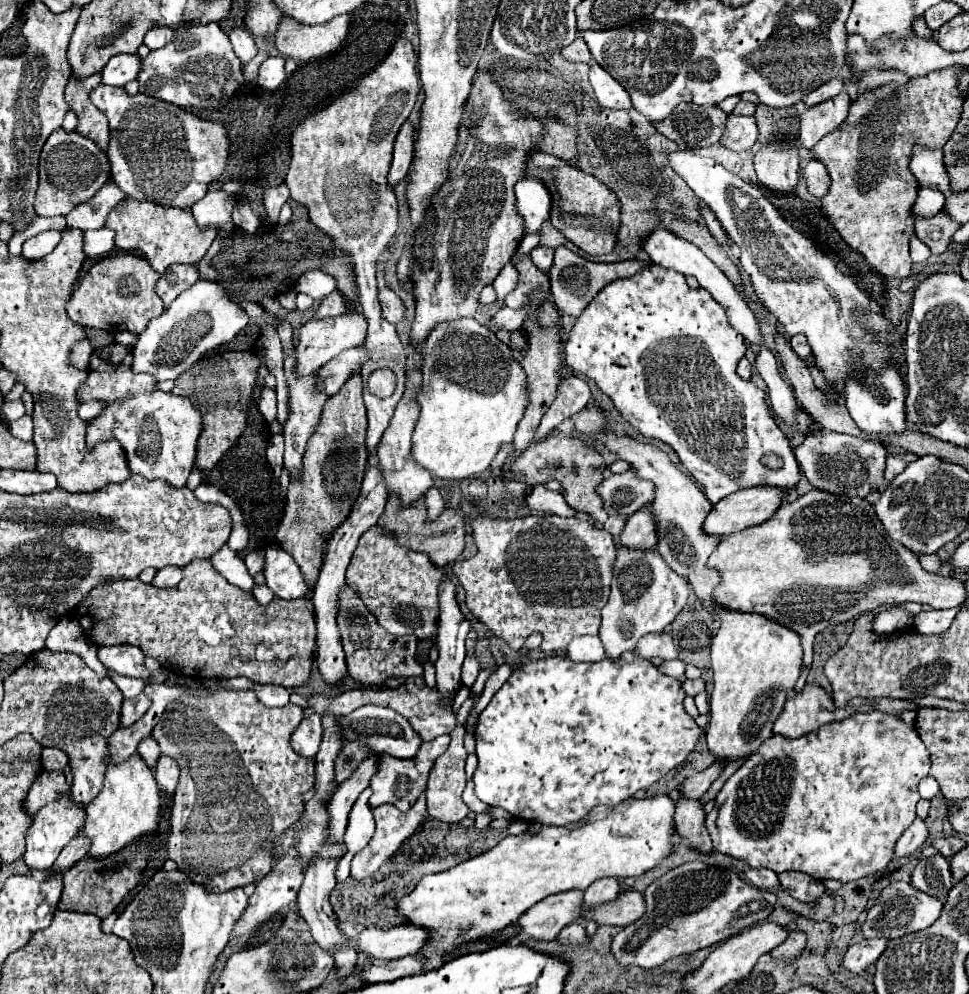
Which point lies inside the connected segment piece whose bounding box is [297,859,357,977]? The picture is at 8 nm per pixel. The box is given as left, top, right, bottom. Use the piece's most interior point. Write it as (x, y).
(314, 907)

